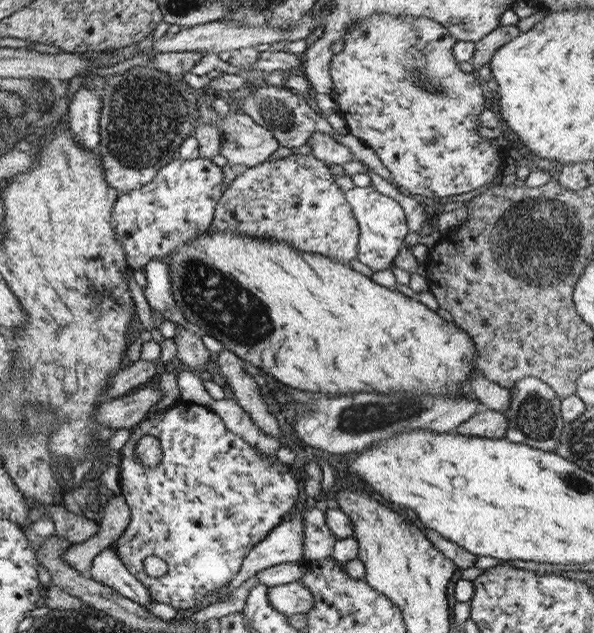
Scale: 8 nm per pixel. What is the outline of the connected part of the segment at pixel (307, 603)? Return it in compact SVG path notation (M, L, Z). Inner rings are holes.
M295 581L270 587L269 603L287 616L295 613L306 614L315 606L315 597L307 585Z

